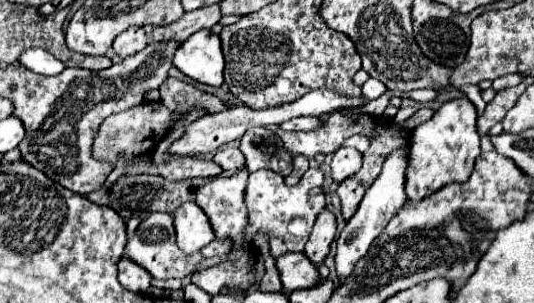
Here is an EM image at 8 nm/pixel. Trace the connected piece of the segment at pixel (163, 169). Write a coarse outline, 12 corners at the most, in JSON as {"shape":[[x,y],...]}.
{"shape":[[185,128],[170,130],[155,147],[152,160],[165,179],[180,181],[217,177],[213,161],[169,155],[169,145]]}

